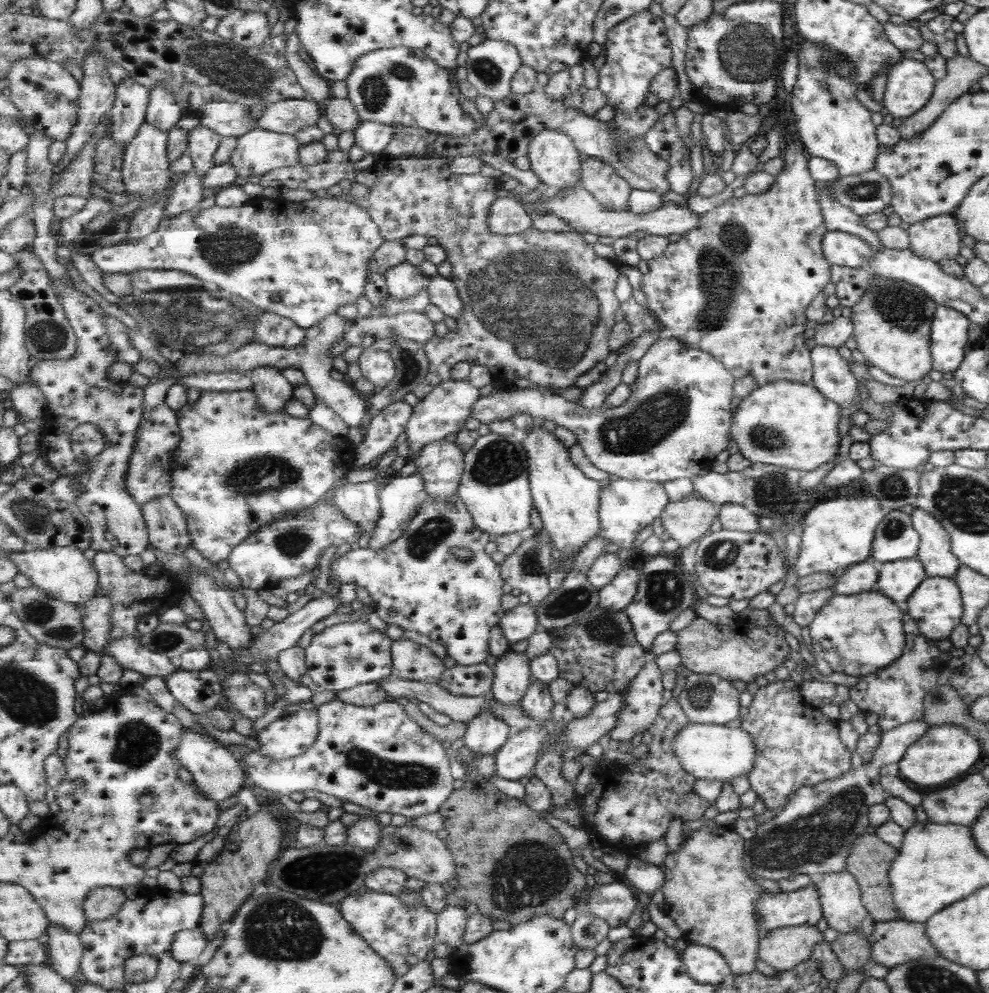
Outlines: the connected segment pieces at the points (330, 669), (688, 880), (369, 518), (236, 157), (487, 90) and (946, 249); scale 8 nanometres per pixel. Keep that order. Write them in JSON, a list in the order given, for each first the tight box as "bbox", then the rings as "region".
[{"bbox":[306,621,394,692],"region":[[[367,621],[344,622],[336,624],[316,633],[306,649],[307,674],[322,688],[336,692],[347,690],[360,684],[367,684],[381,679],[386,679],[392,674],[394,659],[392,656],[392,641],[386,633],[374,630]]]},{"bbox":[660,825,767,975],"region":[[[702,825],[698,829],[691,829],[680,849],[668,853],[660,865],[667,877],[661,888],[665,898],[664,913],[682,931],[682,937],[688,944],[708,946],[722,953],[733,975],[747,974],[755,968],[758,940],[762,934],[758,930],[754,904],[763,893],[767,893],[763,887],[751,881],[749,872],[741,865],[745,855],[744,844],[745,840],[731,830],[731,825]]]},{"bbox":[334,481,382,548],"region":[[[381,481],[345,483],[334,490],[334,504],[362,530],[359,548],[369,547],[378,518],[382,515]]]},{"bbox":[231,127,301,178],"region":[[[257,127],[240,138],[231,157],[232,165],[241,178],[262,178],[276,168],[297,166],[301,145],[295,135]]]},{"bbox":[466,38,523,102],"region":[[[486,38],[482,43],[470,46],[466,61],[467,79],[483,96],[497,102],[506,99],[512,92],[512,80],[523,67],[518,48],[510,42]]]},{"bbox":[906,213,962,263],"region":[[[951,213],[938,214],[911,223],[906,229],[909,249],[917,258],[935,263],[954,260],[958,255],[959,246],[962,245],[957,227]]]}]

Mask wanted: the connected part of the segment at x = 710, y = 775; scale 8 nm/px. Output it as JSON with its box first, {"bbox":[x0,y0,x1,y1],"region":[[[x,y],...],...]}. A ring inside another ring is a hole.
{"bbox":[675,723,755,783],"region":[[[691,723],[678,734],[675,738],[675,753],[678,754],[683,769],[695,777],[727,783],[735,776],[749,774],[755,766],[755,742],[751,741],[749,734],[737,724]]]}

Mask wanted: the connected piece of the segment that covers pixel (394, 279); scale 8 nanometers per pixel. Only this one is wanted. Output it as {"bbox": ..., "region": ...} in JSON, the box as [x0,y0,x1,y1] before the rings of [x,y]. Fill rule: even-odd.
{"bbox":[385,260,428,302],"region":[[[406,260],[387,270],[385,277],[387,277],[388,292],[395,300],[401,302],[413,300],[428,285],[428,280],[421,274],[420,268],[409,264]]]}

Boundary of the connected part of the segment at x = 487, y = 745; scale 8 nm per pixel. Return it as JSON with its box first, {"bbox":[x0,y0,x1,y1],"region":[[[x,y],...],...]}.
{"bbox":[464,711,512,756],"region":[[[483,711],[468,724],[464,742],[475,754],[493,756],[507,744],[512,731],[493,711]]]}

